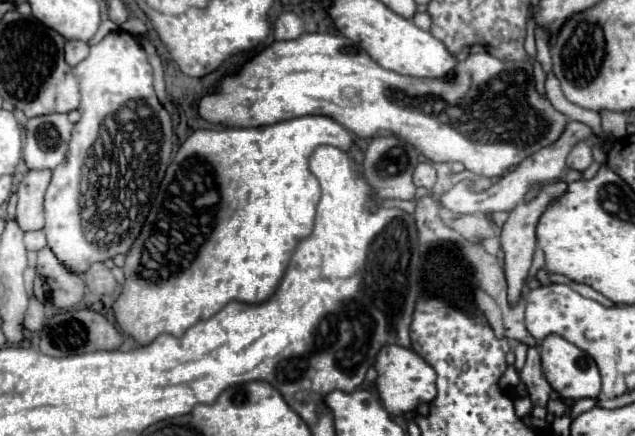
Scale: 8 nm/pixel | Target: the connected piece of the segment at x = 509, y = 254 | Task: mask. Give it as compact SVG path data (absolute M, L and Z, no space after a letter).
M564 181L544 185L536 199L532 199L530 203L520 203L510 211L510 217L500 231L500 243L502 243L502 251L504 251L504 277L506 277L506 283L508 283L508 303L510 305L516 305L520 301L522 289L524 289L526 279L528 279L528 271L530 271L530 265L532 265L534 249L536 249L536 223L538 223L540 215L544 213L544 209L548 207L548 203L554 197L562 195L564 191L566 191Z

